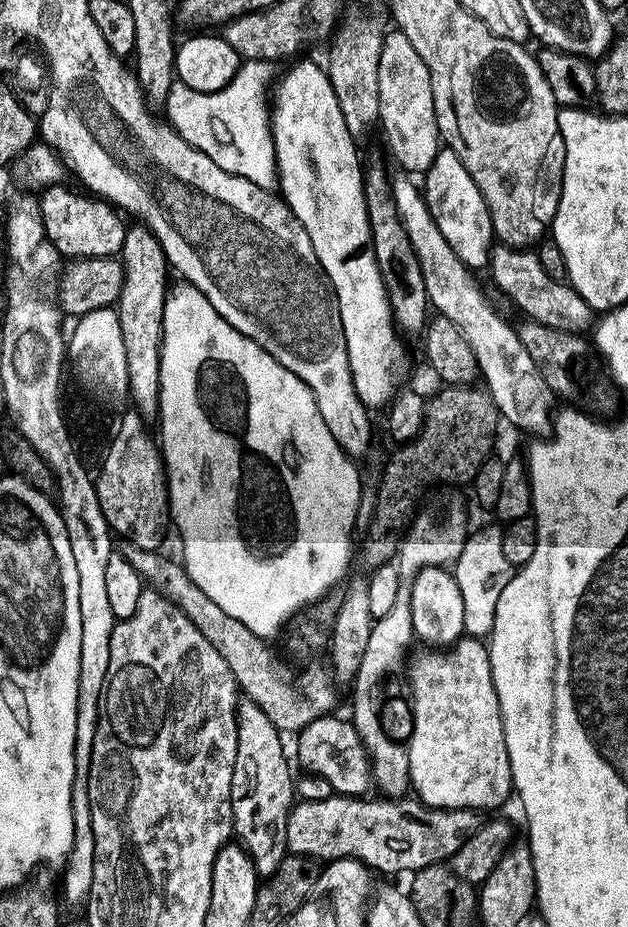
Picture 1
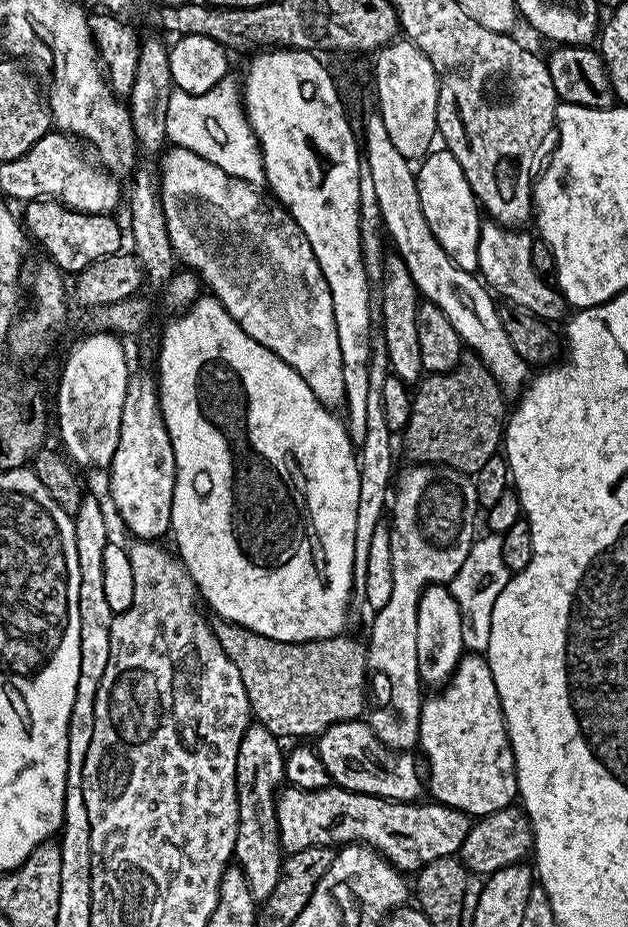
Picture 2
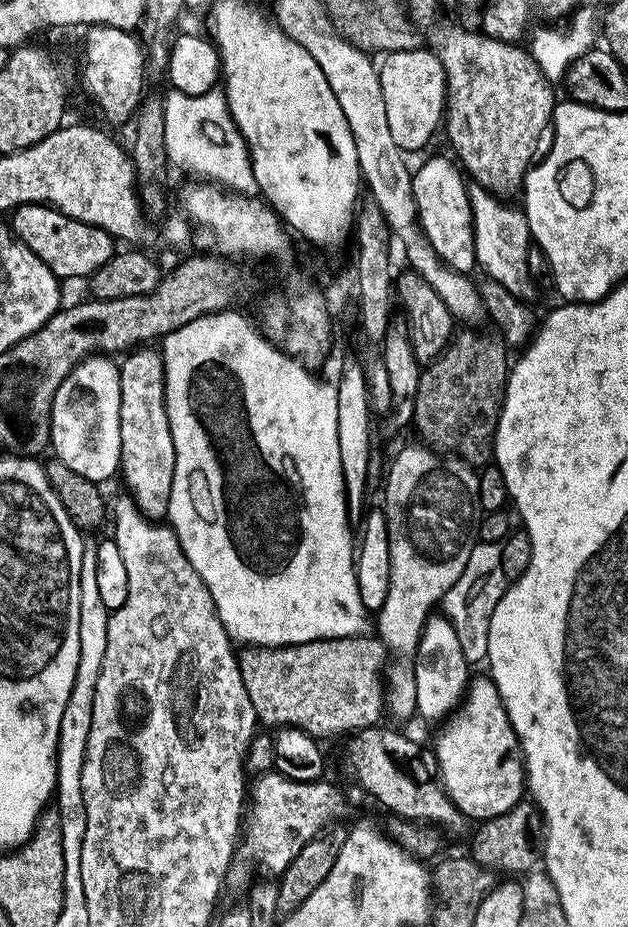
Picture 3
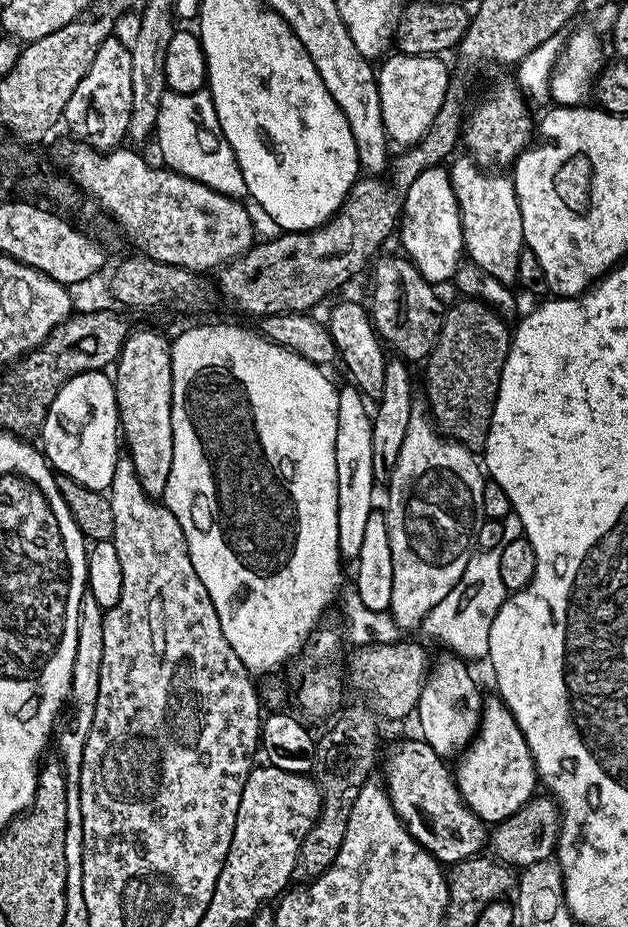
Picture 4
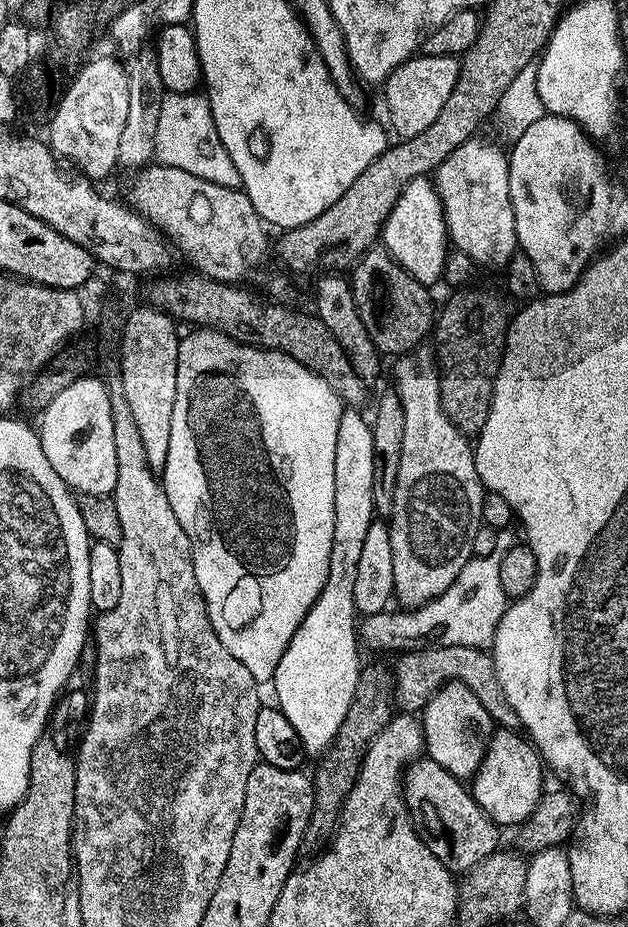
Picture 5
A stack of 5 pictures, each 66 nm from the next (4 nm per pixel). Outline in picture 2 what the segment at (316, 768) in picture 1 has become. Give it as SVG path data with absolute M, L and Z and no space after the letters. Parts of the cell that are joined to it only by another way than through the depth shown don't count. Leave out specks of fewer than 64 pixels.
M363 719L340 720L321 732L314 747L331 783L348 792L361 792L380 796L393 802L416 802L425 795L426 784L422 779L422 768L408 750L396 751L388 748L374 734L374 730Z

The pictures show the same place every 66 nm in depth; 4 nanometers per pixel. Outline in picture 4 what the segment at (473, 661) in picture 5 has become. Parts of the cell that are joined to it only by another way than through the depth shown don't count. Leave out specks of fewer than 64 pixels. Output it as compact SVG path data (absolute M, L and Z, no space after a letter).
M401 638L394 644L373 644L371 642L361 643L361 648L356 648L348 656L348 680L356 692L364 695L364 700L369 704L377 717L385 716L388 720L400 720L403 716L411 717L416 710L416 703L420 701L422 686L428 678L430 671L430 656L420 644L411 644L407 638Z

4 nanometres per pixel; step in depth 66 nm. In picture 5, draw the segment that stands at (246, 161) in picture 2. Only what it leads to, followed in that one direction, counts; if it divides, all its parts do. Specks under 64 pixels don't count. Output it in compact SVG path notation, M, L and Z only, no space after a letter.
M199 91L165 95L160 102L158 134L156 135L155 159L166 166L178 166L178 170L190 170L198 178L218 182L227 188L240 188L240 175L218 138L207 95Z

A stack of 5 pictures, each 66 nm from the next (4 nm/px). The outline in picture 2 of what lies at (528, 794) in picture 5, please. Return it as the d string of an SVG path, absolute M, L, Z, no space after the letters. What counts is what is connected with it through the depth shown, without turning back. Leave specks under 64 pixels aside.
M465 654L460 658L460 664L456 667L452 677L448 679L448 683L443 685L442 690L437 696L432 696L423 701L420 706L420 739L418 748L424 751L424 756L428 759L428 768L426 764L426 788L430 793L433 801L442 803L448 808L457 808L459 812L468 813L469 817L479 818L489 816L498 810L509 807L517 799L516 790L516 763L512 757L512 743L508 740L508 727L504 725L504 711L500 705L498 698L498 690L494 686L494 674L490 670L487 659L480 654Z

